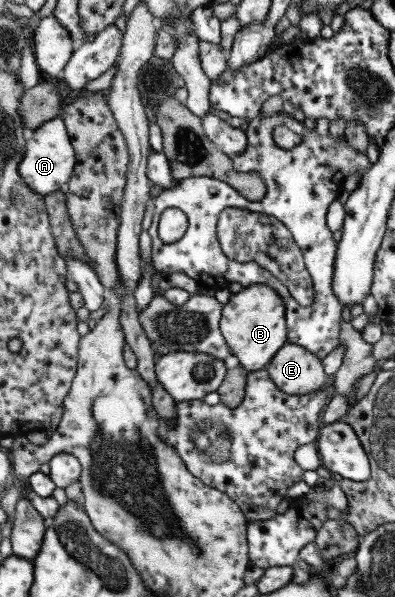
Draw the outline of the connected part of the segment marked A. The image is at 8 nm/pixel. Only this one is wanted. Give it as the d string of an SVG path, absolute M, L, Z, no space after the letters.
M56 116L27 133L22 160L18 163L18 174L32 192L45 196L64 187L70 180L74 163L75 154L68 133L61 117Z

